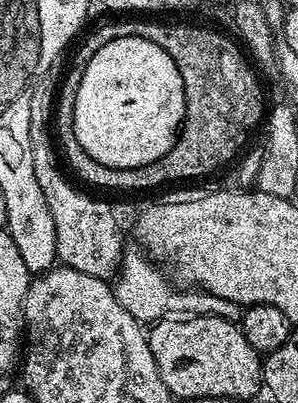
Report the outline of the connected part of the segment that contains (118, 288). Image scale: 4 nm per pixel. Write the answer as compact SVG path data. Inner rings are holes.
M124 251L123 262L119 265L113 280L115 297L133 318L140 322L158 322L164 318L185 318L185 310L219 310L229 308L236 312L240 305L229 302L225 298L211 296L202 290L184 290L176 286L165 275L164 269L156 261L148 258L142 251Z

